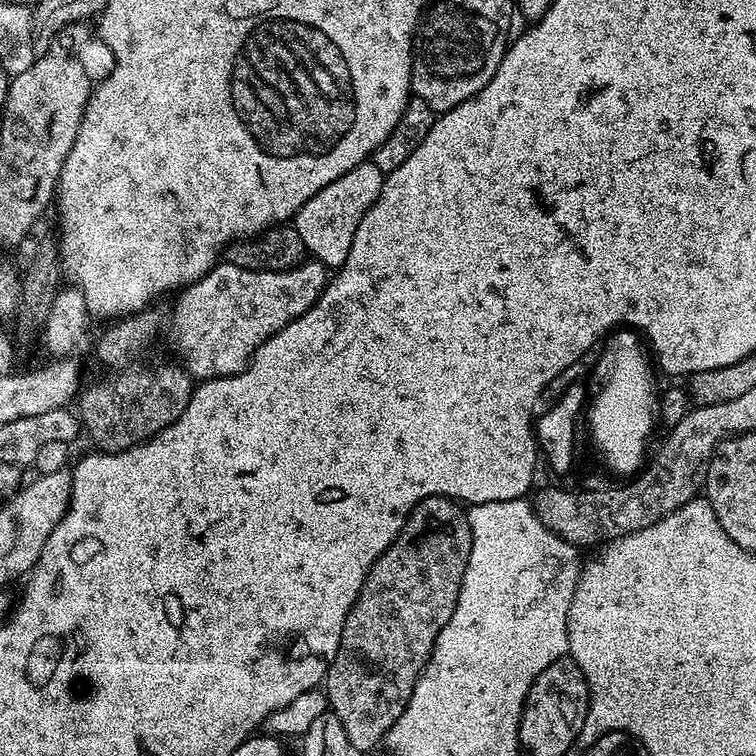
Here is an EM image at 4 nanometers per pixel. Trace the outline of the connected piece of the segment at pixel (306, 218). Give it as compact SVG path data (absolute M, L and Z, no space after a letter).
M370 162L354 166L342 178L334 178L330 186L322 186L310 202L306 202L297 210L294 226L304 243L305 253L311 259L320 261L325 268L335 270L341 268L350 254L350 246L354 242L354 230L358 230L358 222L374 206L384 185L385 172L378 170Z

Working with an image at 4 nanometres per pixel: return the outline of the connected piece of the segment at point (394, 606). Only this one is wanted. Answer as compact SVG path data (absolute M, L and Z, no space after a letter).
M431 496L422 502L418 502L418 506L414 506L414 510L408 515L404 529L398 534L396 541L376 559L374 566L368 571L366 582L362 586L350 614L346 614L346 622L342 626L340 649L338 654L334 654L334 662L328 667L328 673L325 674L322 685L325 695L328 697L328 707L337 716L339 722L342 722L342 727L346 730L353 753L360 754L360 752L370 751L379 740L381 743L387 737L388 731L394 726L394 722L398 722L398 718L402 718L402 710L406 710L406 706L410 702L410 694L414 690L422 670L428 664L438 634L442 634L446 622L450 622L450 618L454 614L454 606L458 602L458 594L462 586L462 578L466 574L471 549L472 527L468 521L467 511L457 501L451 500L448 496Z

